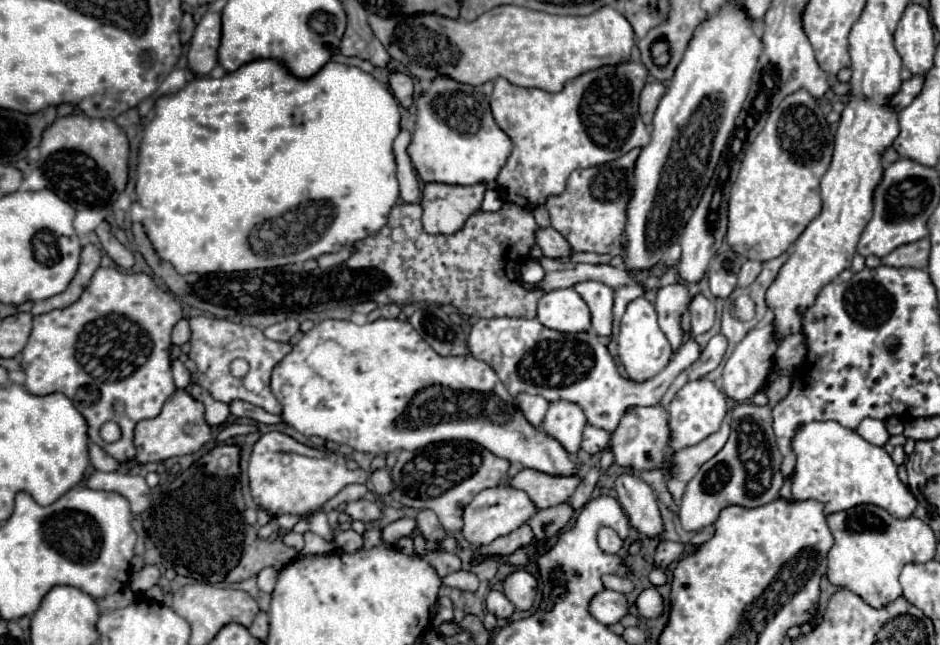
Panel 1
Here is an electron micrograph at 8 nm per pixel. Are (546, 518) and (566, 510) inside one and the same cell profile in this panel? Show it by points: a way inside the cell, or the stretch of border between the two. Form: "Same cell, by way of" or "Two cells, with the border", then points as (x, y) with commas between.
Same cell, by way of (556, 514)

